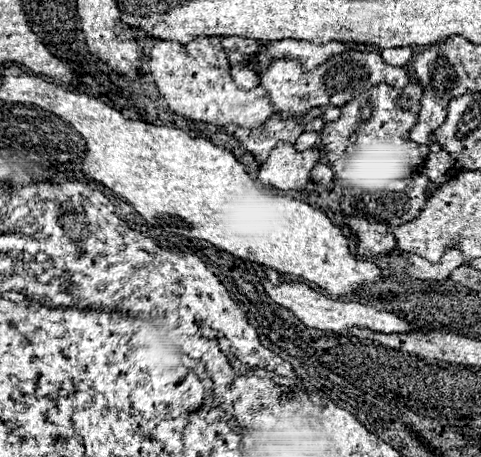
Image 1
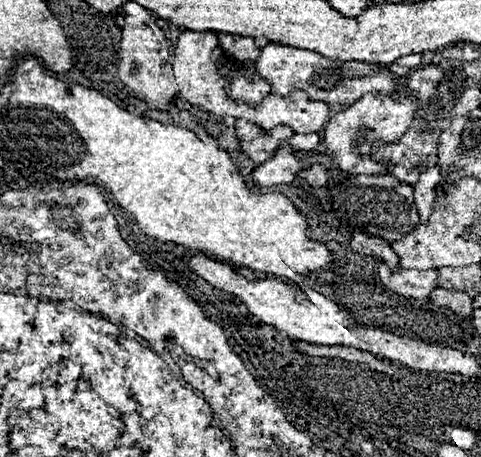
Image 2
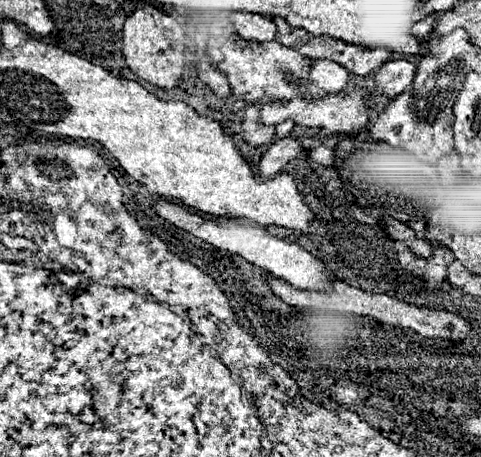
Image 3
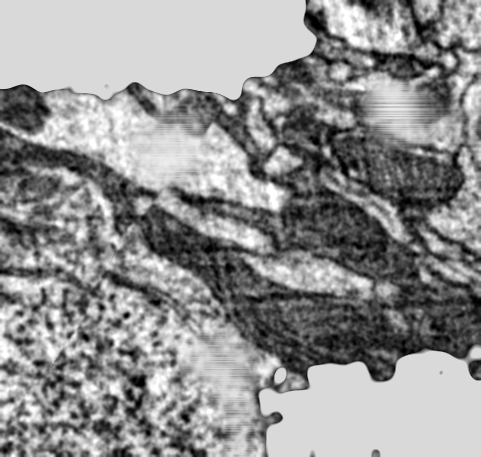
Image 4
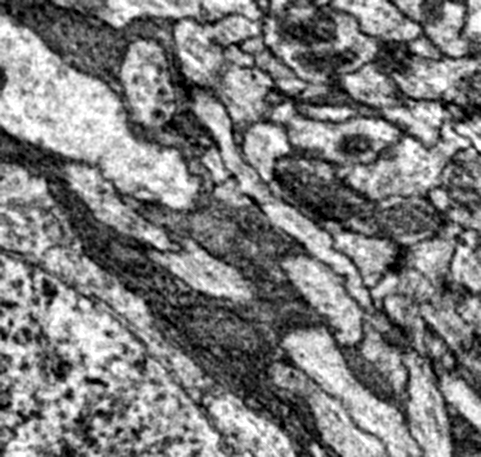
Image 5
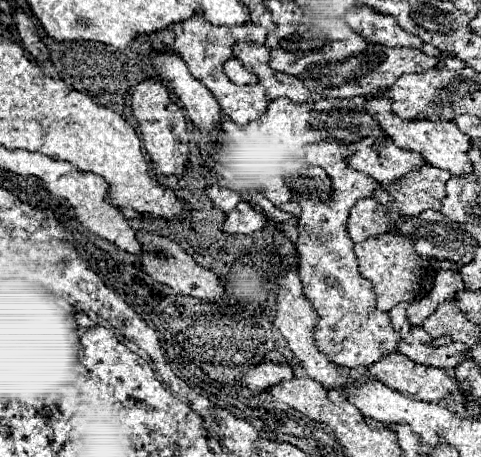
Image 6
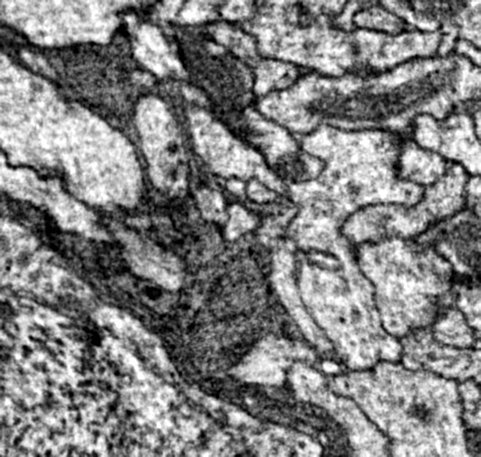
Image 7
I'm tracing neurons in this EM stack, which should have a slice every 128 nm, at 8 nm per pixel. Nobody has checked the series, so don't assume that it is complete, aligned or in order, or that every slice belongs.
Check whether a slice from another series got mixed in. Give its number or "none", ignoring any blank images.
none

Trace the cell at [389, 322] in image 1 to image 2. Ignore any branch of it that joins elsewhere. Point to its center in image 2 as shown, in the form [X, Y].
[278, 305]

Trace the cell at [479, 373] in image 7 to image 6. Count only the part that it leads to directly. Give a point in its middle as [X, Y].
[418, 347]

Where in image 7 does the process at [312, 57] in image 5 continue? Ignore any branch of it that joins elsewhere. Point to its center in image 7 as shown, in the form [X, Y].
[333, 51]

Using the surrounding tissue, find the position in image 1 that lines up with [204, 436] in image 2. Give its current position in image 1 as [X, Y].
[199, 424]

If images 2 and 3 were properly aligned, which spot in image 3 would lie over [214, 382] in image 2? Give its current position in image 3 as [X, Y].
[232, 336]

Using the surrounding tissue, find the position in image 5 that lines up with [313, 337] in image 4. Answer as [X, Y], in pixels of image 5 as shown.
[254, 360]

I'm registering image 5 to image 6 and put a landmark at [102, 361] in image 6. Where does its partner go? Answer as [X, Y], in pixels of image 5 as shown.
[77, 330]

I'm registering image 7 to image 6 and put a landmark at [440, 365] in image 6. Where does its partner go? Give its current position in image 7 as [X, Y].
[448, 370]

